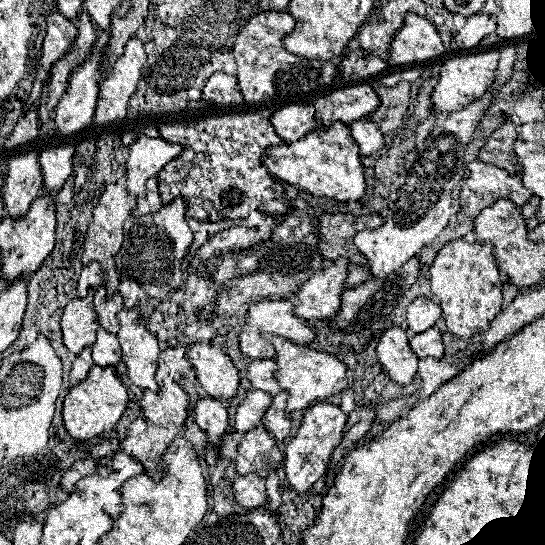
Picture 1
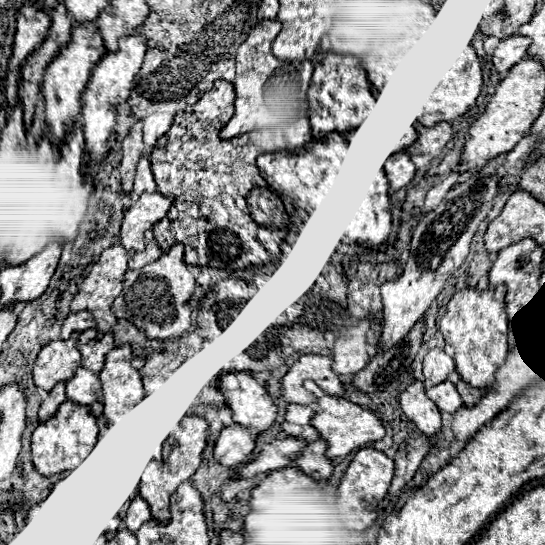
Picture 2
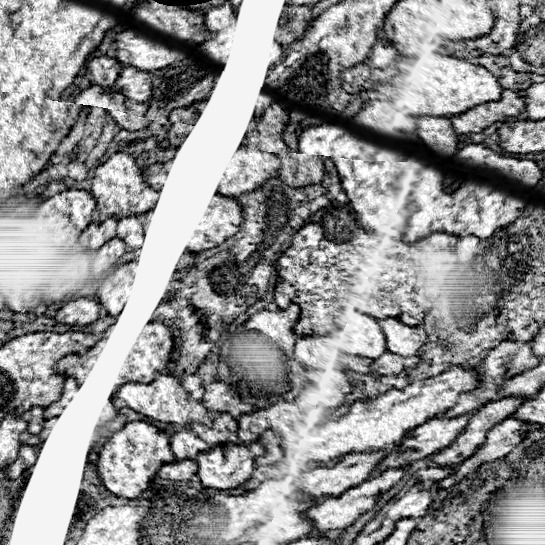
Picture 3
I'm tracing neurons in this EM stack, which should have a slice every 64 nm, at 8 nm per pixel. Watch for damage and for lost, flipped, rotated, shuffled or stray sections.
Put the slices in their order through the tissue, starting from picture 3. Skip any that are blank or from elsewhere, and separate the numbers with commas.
3, 1, 2

